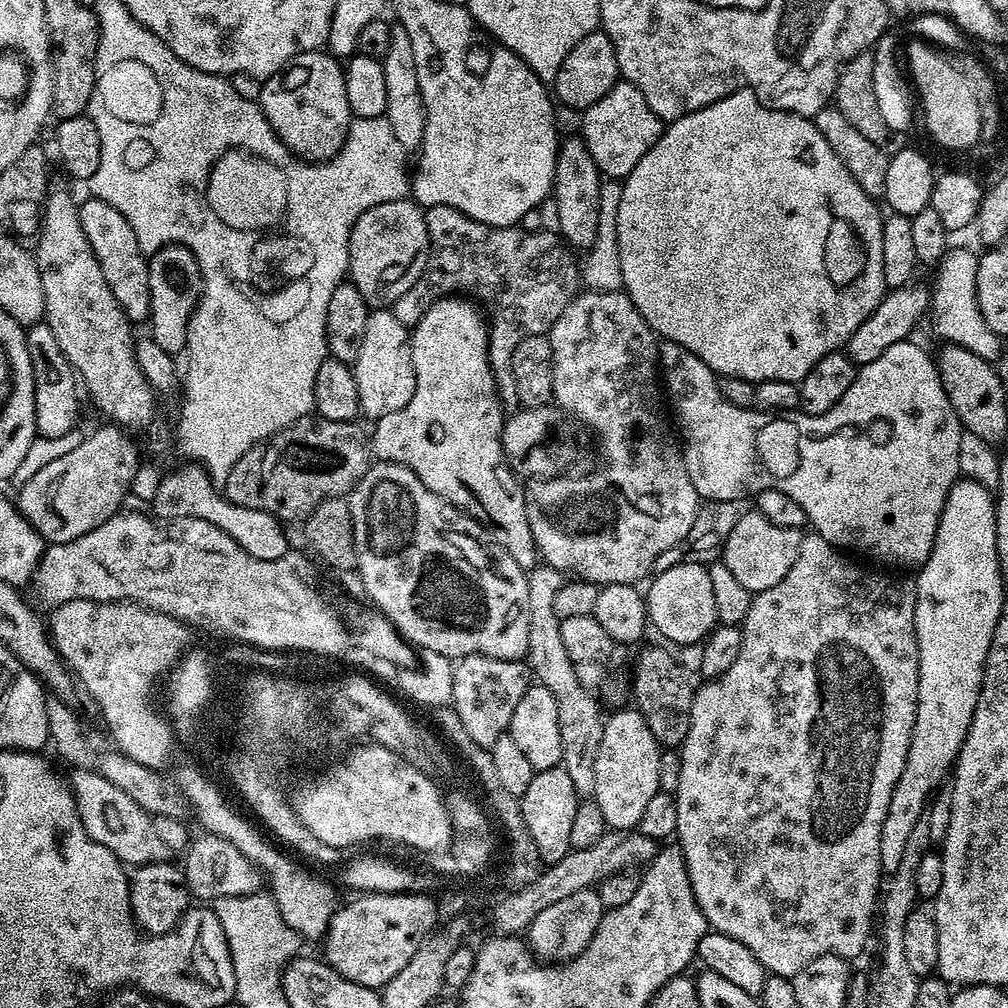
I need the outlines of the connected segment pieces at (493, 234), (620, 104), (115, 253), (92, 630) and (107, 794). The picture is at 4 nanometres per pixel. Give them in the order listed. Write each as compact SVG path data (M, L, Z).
M445 204L427 209L424 217L428 223L430 245L428 265L424 267L424 274L419 282L410 290L406 290L406 294L402 294L402 298L398 298L398 302L393 304L390 310L398 318L398 322L415 326L422 318L424 311L435 300L445 296L467 294L479 301L490 321L488 361L492 364L492 373L496 379L496 393L500 395L500 402L504 406L505 413L511 414L521 407L514 386L514 370L512 369L514 350L518 342L522 342L522 338L548 333L554 326L554 322L558 322L562 310L566 310L566 306L570 306L570 302L581 291L582 272L578 267L578 260L572 257L575 255L555 231L552 231L553 233L527 232L524 226L510 228L490 226L472 220L466 214Z
M618 82L594 106L583 109L584 121L580 124L579 135L582 137L590 158L598 166L601 177L623 178L642 162L642 154L658 142L662 131L662 122L650 106L646 106L646 98L642 98L642 90L627 82Z
M88 198L88 201L80 204L80 221L94 250L94 258L98 258L98 266L102 266L102 278L106 278L128 321L147 321L152 310L148 262L146 253L138 246L138 238L134 238L134 230L130 230L130 222L126 222L126 218L122 218L114 206L95 198Z
M70 600L59 604L51 613L50 639L56 645L61 660L68 665L73 677L88 691L90 699L96 703L100 716L104 719L104 728L108 731L111 743L117 752L134 758L134 762L142 762L142 766L163 769L168 755L174 747L172 727L165 713L158 707L152 697L156 683L168 676L177 660L185 655L189 647L189 625L177 620L155 608L145 608L142 604L131 602L101 602L99 600Z
M73 767L70 773L70 787L80 821L94 842L106 846L106 850L113 852L125 866L153 864L169 859L170 851L155 833L152 817L142 810L142 806L138 806L138 802L134 802L134 798L130 798L130 794L118 790L114 782L106 782L99 770Z

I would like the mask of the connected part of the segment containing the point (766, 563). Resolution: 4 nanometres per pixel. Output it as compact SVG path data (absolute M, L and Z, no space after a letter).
M745 511L738 518L738 522L734 522L734 530L730 530L730 538L726 538L722 562L734 573L734 578L738 578L742 586L746 586L746 590L754 594L762 590L770 590L770 586L782 582L790 566L794 566L798 558L801 535L801 529L774 526L774 522L762 518L760 512Z

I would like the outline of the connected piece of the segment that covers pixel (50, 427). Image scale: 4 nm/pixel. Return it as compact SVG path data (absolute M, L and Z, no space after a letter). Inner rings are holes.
M46 322L27 325L24 337L28 347L26 359L34 368L34 422L37 433L46 438L62 438L62 434L70 434L77 427L81 396L78 377L72 371L66 354L62 354L62 346L58 346L54 330L50 330Z

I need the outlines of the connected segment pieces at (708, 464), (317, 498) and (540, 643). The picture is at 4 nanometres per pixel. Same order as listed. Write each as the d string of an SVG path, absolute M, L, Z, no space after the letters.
M911 339L898 342L894 346L890 346L890 350L883 352L878 358L874 358L874 362L866 362L859 365L854 382L850 382L850 390L846 390L846 394L842 394L841 400L838 402L838 406L834 406L834 410L826 410L826 414L818 414L817 416L811 416L802 411L785 412L783 414L773 415L771 418L769 413L764 410L757 410L755 407L751 408L739 408L734 406L730 402L726 402L726 398L720 392L720 385L718 383L718 377L716 373L710 370L710 366L706 366L706 362L702 362L702 358L698 358L694 354L690 354L690 350L686 350L682 346L678 346L674 342L669 340L663 341L659 345L660 349L660 367L658 369L659 375L662 377L663 383L666 385L666 396L672 399L672 408L676 411L676 420L680 423L679 435L682 437L682 451L684 454L684 461L686 462L686 470L690 474L690 482L694 482L694 490L697 496L704 500L735 500L737 502L743 501L743 496L748 498L755 498L762 490L782 490L782 494L790 494L790 498L794 498L794 502L798 502L798 506L802 506L802 510L806 510L806 518L810 525L811 531L815 535L820 536L826 542L830 542L835 548L841 550L849 550L848 548L861 548L868 556L873 556L880 564L897 564L900 568L912 568L912 570L919 570L925 562L930 558L930 550L932 549L932 543L936 541L936 531L938 530L938 522L940 521L940 515L942 514L942 506L946 506L946 494L950 494L950 490L956 484L958 477L961 475L960 471L960 459L958 458L958 450L960 449L960 438L962 435L962 429L960 426L960 419L958 414L954 414L954 406L950 406L950 402L946 398L946 390L944 389L944 383L940 380L940 369L937 361L932 360L919 348L918 345L912 344Z
M309 414L303 420L288 424L282 431L275 432L266 440L255 444L250 450L234 462L230 470L230 478L226 478L222 492L231 504L246 506L250 510L266 510L281 521L303 521L326 498L331 496L347 497L353 486L361 480L370 466L370 440L359 428L359 423L330 422L330 418L322 418Z
M537 566L531 569L528 576L528 597L530 598L530 642L526 663L534 677L535 683L546 686L550 694L554 694L554 702L558 702L558 730L562 733L562 758L560 764L570 774L570 782L574 782L577 797L588 798L594 790L594 762L598 758L598 746L602 746L602 730L604 720L600 716L600 706L592 696L593 693L578 682L576 665L572 663L570 654L566 654L566 645L562 642L562 630L558 614L554 614L554 594L564 585L565 577L556 569Z

